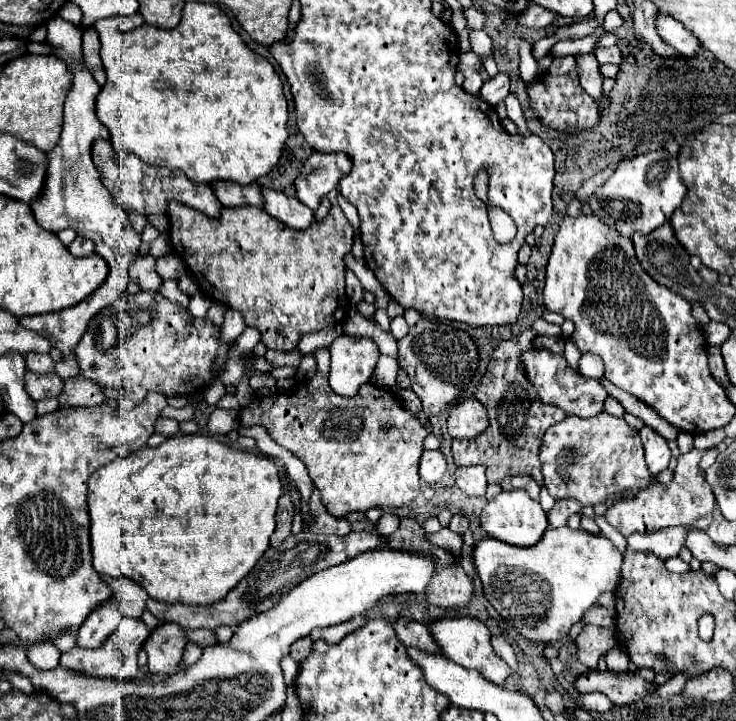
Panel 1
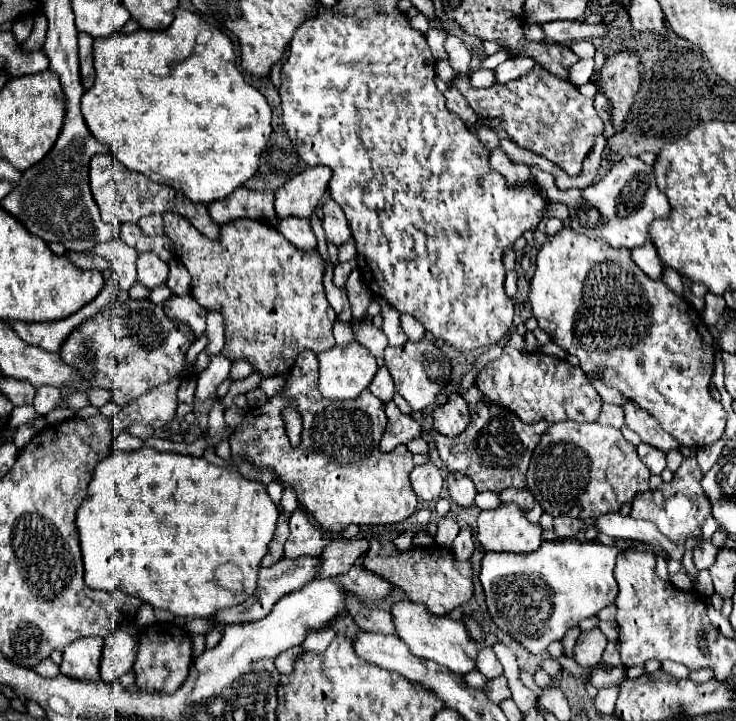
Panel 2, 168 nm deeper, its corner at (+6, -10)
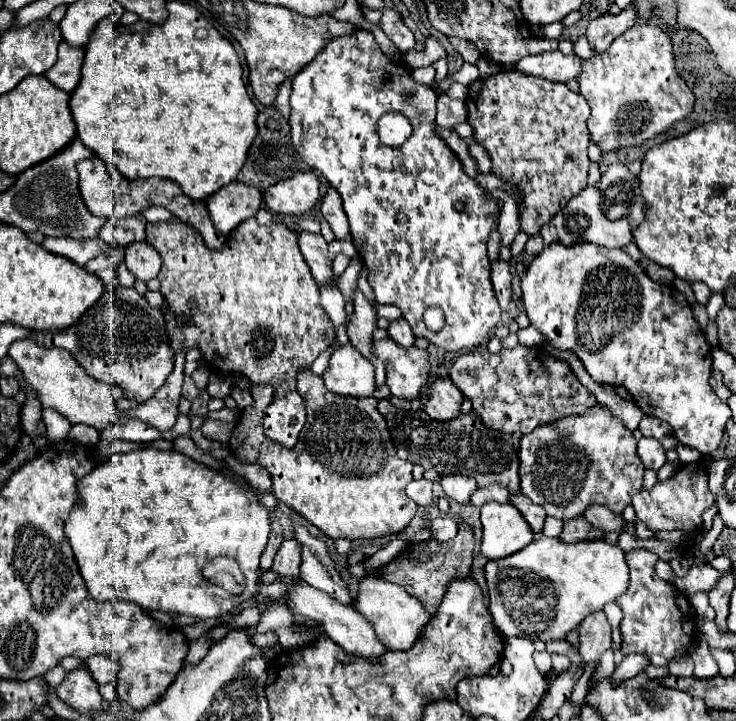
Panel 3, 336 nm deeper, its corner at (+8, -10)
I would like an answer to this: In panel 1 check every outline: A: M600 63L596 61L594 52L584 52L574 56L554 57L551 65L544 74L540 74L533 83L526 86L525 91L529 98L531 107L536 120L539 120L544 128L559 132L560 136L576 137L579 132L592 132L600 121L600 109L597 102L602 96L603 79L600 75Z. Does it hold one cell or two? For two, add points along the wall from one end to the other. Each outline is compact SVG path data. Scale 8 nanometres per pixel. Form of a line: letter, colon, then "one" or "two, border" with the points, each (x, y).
A: two, border (574, 56), (578, 82), (596, 102)

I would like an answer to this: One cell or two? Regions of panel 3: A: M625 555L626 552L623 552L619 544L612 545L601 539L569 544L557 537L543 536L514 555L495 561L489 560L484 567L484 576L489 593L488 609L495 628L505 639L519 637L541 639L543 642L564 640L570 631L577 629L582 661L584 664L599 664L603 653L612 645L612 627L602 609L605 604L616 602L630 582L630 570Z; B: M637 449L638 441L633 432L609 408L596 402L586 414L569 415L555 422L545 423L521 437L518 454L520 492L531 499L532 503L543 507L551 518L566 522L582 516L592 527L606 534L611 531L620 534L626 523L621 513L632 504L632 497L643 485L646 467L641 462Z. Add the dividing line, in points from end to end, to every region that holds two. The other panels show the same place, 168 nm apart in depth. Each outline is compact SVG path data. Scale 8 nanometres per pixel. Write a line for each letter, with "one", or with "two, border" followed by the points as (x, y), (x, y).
A: two, border (601, 610), (591, 612), (576, 628)
B: two, border (620, 514), (606, 506), (594, 504), (590, 505), (582, 515)

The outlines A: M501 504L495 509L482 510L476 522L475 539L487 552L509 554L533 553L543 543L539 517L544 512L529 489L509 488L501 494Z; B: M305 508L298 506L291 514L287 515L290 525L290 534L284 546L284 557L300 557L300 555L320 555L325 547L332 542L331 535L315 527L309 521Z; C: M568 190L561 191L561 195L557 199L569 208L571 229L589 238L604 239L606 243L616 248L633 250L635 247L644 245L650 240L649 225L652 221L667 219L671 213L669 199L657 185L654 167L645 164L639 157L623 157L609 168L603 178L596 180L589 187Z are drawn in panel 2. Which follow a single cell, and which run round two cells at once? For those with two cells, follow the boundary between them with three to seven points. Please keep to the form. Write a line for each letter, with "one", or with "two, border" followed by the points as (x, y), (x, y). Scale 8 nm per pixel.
A: two, border (501, 502), (515, 503), (530, 522), (538, 524)
B: one
C: one

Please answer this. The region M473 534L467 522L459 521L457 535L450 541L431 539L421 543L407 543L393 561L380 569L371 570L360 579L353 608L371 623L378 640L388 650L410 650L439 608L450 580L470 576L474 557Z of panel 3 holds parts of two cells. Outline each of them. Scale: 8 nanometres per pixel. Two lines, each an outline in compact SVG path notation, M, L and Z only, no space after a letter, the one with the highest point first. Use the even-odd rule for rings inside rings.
M459 521L457 535L450 541L439 542L431 539L421 543L407 543L405 549L393 561L380 569L371 570L370 574L400 585L409 595L420 601L423 609L433 616L445 596L450 580L458 577L467 578L472 572L473 534L473 529L467 522Z
M365 574L359 581L358 590L359 592L354 595L353 608L371 623L380 643L390 651L410 650L432 619L432 615L423 609L421 602L409 595L403 587L374 574Z

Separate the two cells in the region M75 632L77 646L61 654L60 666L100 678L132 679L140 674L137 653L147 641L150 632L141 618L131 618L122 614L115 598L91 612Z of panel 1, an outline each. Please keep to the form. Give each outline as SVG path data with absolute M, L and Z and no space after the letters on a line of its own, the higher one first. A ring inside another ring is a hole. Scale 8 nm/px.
M115 598L100 605L87 616L87 620L75 629L77 646L82 649L97 649L104 645L107 637L118 627L122 611Z
M122 614L118 627L111 633L110 637L107 637L104 645L95 650L75 646L67 653L61 654L60 666L72 669L75 672L85 673L91 677L132 679L141 672L137 662L137 653L142 649L149 635L149 629L145 627L145 623L141 618L131 618Z

